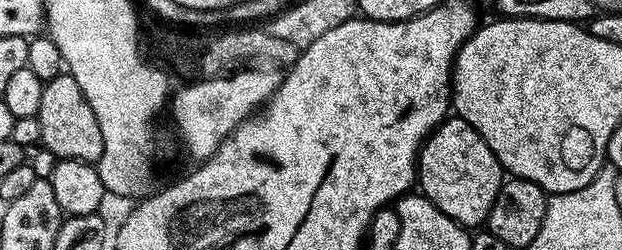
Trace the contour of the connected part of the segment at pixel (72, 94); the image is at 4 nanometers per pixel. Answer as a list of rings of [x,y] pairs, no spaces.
[[[68,73],[57,75],[55,79],[44,82],[44,93],[40,97],[37,114],[40,121],[41,146],[57,159],[75,159],[85,163],[97,164],[100,153],[104,153],[104,137],[100,133],[100,121],[84,97],[84,89]]]

